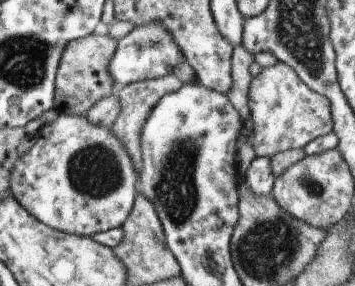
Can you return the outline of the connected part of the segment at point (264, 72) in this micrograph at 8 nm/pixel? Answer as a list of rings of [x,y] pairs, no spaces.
[[[277,61],[273,66],[262,68],[260,74],[250,83],[249,106],[254,124],[252,147],[257,157],[273,156],[287,149],[303,149],[313,139],[331,132],[334,127],[330,103],[326,96],[309,88],[286,64]]]

